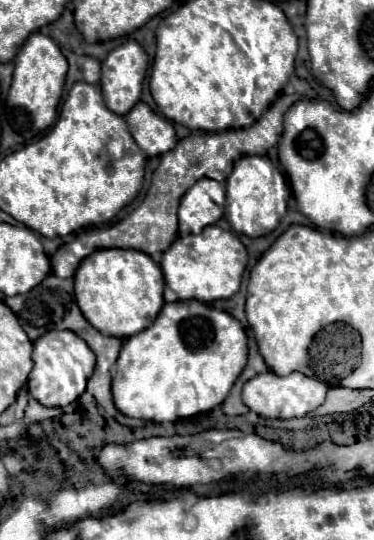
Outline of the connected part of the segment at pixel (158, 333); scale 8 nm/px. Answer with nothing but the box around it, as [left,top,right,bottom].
[112,301,248,423]

